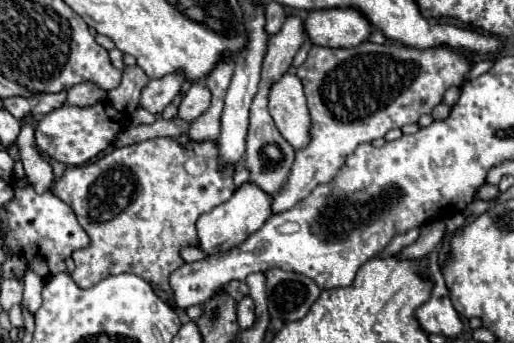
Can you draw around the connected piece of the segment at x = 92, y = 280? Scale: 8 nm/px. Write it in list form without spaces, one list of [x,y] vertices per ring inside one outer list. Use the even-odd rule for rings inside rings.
[[[171,137],[149,139],[129,147],[113,149],[111,153],[89,165],[69,167],[53,183],[53,195],[57,195],[75,211],[79,225],[89,235],[89,245],[85,249],[73,251],[71,255],[75,261],[75,271],[71,273],[73,281],[81,289],[87,289],[109,275],[133,273],[151,283],[155,293],[163,301],[171,301],[173,293],[169,289],[169,273],[183,265],[183,259],[179,257],[181,247],[197,247],[195,221],[199,219],[199,215],[209,213],[213,207],[225,203],[233,195],[233,191],[233,173],[221,173],[221,169],[217,169],[215,141],[205,141],[205,145],[181,147]]]

